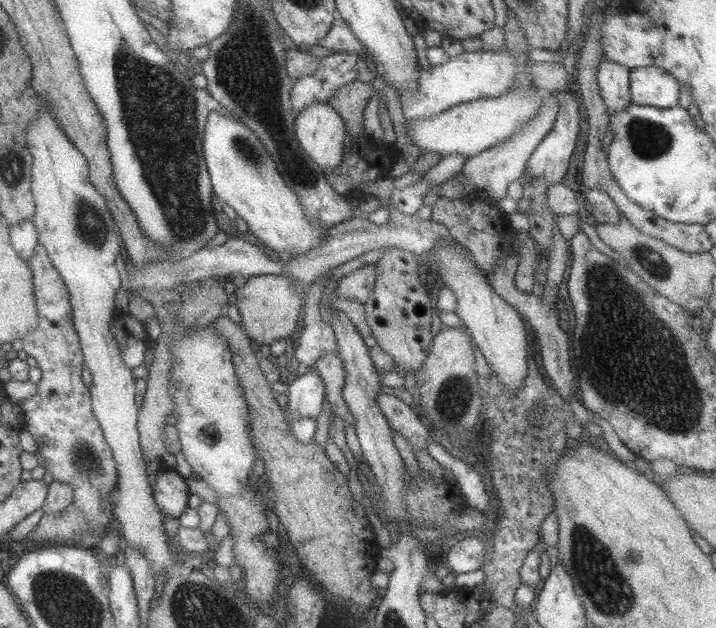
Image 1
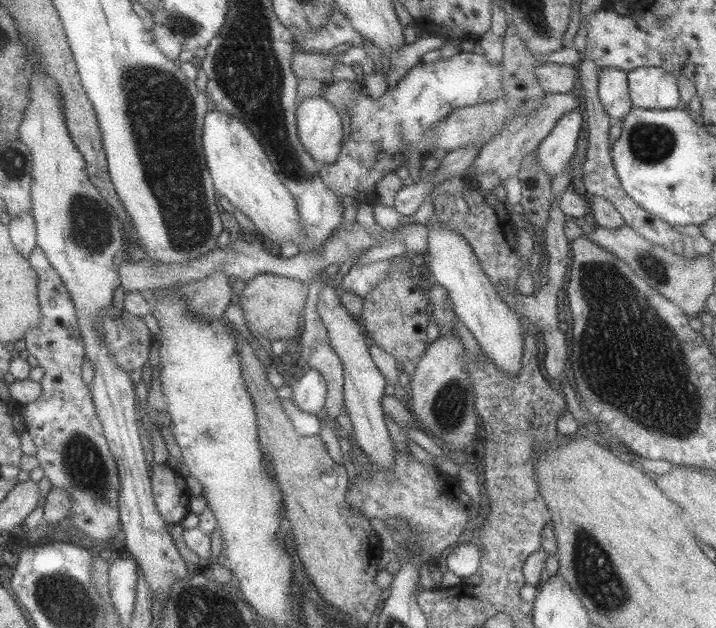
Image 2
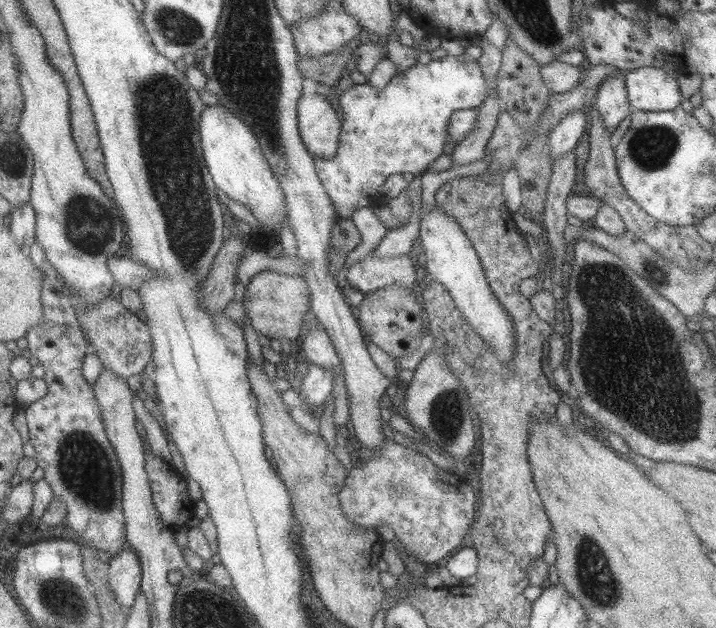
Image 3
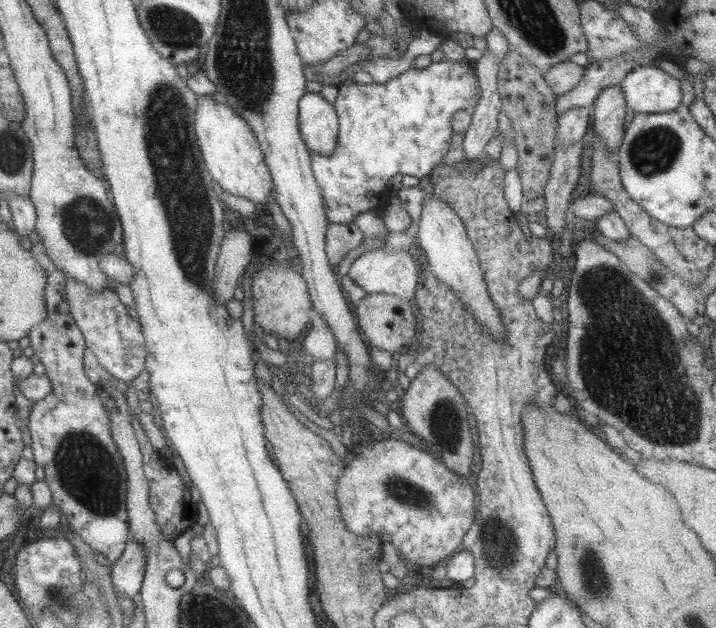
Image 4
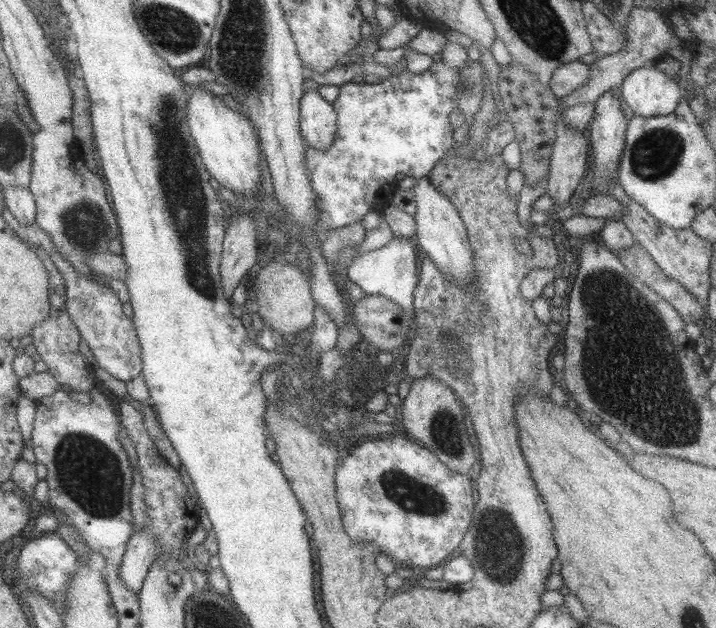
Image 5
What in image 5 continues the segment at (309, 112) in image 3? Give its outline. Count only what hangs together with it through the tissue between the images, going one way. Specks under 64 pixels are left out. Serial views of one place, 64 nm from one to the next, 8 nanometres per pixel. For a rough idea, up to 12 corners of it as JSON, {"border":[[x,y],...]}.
{"border":[[317,91],[299,100],[305,145],[327,151],[336,113]]}

